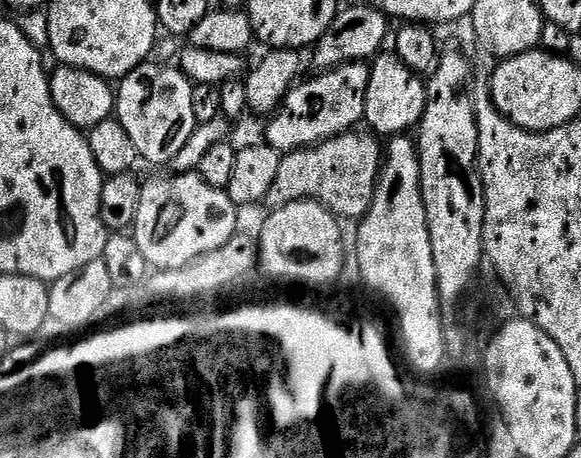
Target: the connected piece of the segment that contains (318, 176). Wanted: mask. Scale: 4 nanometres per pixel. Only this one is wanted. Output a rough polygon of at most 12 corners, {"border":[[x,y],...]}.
{"border":[[372,134],[282,154],[268,206],[312,199],[364,217],[381,173]]}

